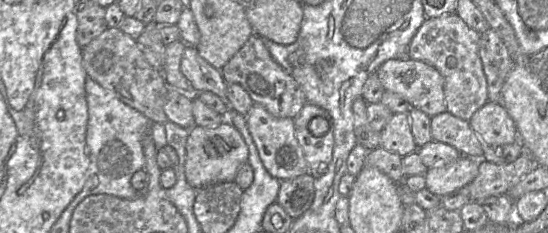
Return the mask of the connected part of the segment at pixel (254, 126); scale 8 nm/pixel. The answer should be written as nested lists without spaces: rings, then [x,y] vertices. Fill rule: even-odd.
[[[254,103],[246,121],[261,162],[272,177],[284,181],[309,172],[302,147],[296,138],[294,119],[275,117],[263,106]]]

